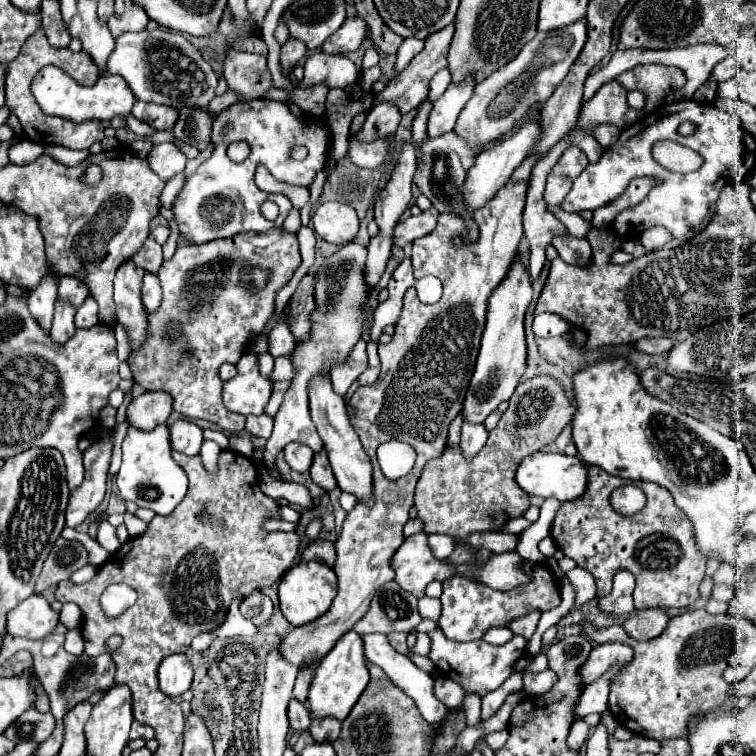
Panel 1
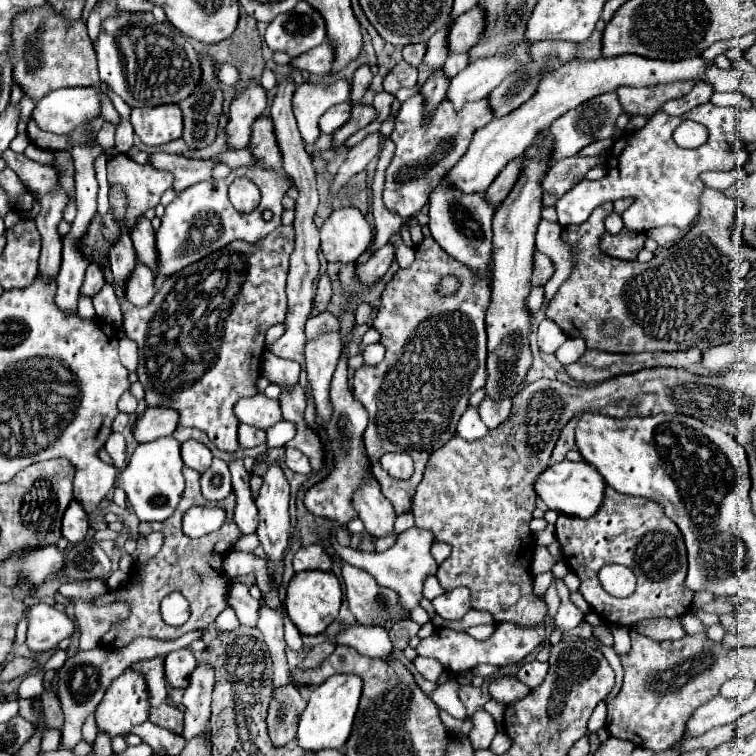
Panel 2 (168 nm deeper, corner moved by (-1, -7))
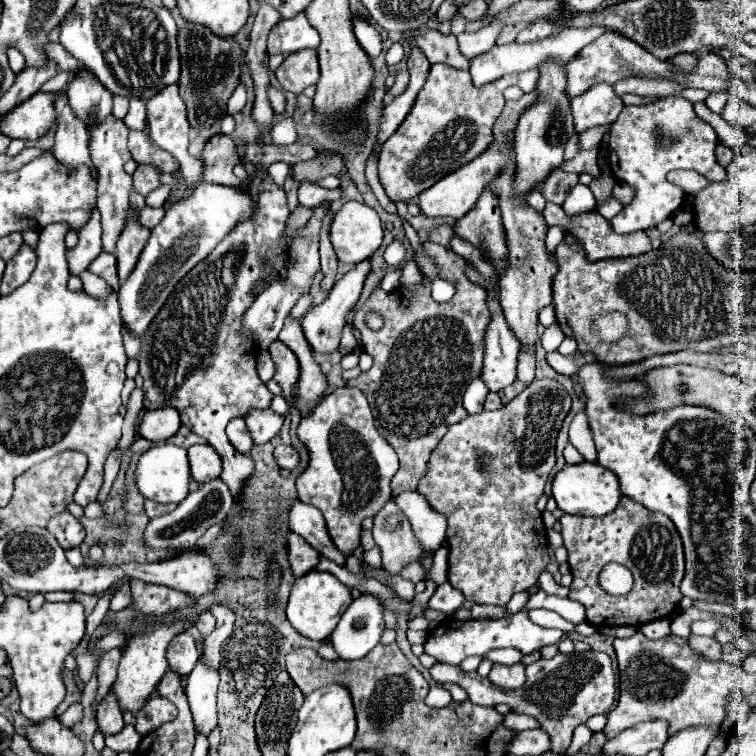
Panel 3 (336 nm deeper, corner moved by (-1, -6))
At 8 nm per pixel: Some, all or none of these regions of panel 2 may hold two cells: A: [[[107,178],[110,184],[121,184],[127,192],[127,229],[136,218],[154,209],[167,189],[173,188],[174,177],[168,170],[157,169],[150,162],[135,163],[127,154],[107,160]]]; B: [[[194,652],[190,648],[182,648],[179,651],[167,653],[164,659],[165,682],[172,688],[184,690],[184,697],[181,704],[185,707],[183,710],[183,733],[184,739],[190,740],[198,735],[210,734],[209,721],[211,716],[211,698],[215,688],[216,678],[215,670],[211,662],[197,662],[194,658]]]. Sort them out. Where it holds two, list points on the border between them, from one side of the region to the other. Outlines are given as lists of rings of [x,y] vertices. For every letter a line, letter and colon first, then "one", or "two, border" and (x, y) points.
A: one
B: two, border (197, 662), (189, 674), (188, 683), (184, 690)

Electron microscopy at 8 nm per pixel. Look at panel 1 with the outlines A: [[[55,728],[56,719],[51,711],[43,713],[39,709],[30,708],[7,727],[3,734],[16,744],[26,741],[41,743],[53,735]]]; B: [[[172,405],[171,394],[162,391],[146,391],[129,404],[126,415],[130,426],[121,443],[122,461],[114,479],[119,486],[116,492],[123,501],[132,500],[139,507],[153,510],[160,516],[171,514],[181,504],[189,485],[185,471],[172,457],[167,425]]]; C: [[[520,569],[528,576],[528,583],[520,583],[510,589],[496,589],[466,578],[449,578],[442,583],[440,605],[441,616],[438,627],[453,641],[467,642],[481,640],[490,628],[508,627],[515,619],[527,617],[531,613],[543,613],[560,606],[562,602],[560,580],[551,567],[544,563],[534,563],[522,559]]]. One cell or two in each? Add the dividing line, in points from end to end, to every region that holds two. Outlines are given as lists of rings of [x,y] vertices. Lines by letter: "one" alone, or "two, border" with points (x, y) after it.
A: one
B: two, border (166, 424), (157, 424), (152, 429), (147, 430), (130, 425)
C: one

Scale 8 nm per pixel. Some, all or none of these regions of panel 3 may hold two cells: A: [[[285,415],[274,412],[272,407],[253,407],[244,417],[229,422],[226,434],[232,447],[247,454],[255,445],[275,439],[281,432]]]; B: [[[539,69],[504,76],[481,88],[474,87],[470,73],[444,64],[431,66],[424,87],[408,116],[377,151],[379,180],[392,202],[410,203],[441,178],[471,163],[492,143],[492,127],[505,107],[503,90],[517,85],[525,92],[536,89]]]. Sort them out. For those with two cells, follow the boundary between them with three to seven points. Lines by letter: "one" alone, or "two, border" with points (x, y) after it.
A: two, border (244, 417), (246, 427), (255, 444)
B: one

